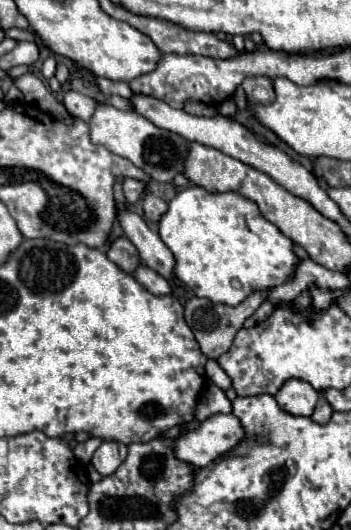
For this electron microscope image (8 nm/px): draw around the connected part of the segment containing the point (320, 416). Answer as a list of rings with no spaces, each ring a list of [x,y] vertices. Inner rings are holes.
[[[321,397],[319,403],[317,403],[317,409],[315,409],[313,415],[311,415],[311,419],[317,421],[319,425],[325,425],[325,423],[331,419],[331,413],[333,413],[331,405],[325,401],[325,397]]]

